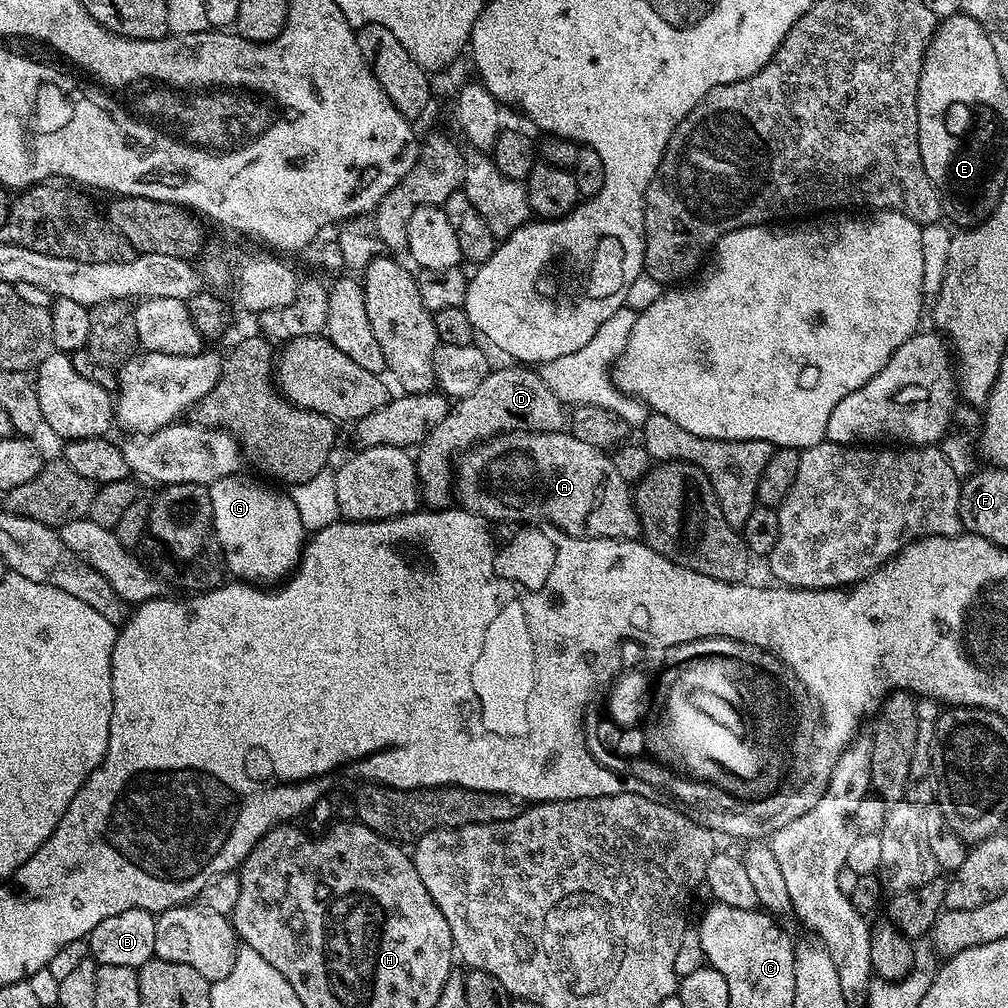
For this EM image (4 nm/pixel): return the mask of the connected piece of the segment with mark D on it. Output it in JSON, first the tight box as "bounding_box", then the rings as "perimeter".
{"bounding_box":[414,366,565,509],"perimeter":[[[528,366],[508,367],[512,368],[489,371],[474,394],[459,397],[419,445],[420,453],[414,456],[418,492],[429,509],[447,508],[453,503],[454,461],[473,446],[506,432],[558,432],[565,427],[565,405],[550,392],[539,371]]]}

